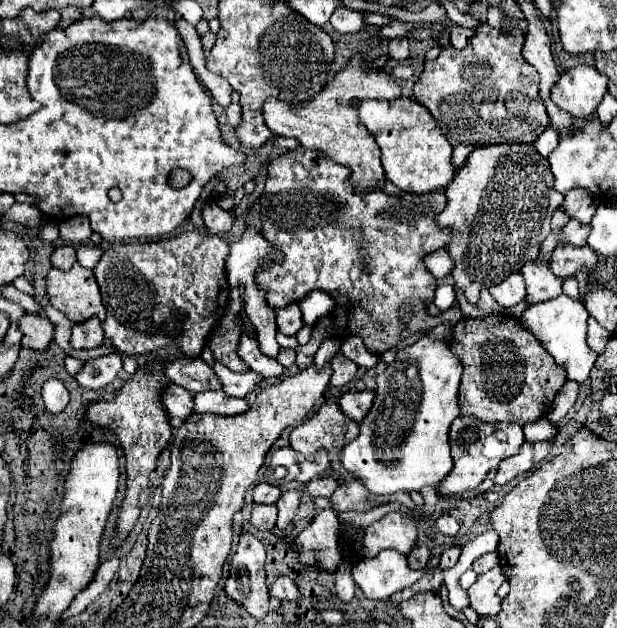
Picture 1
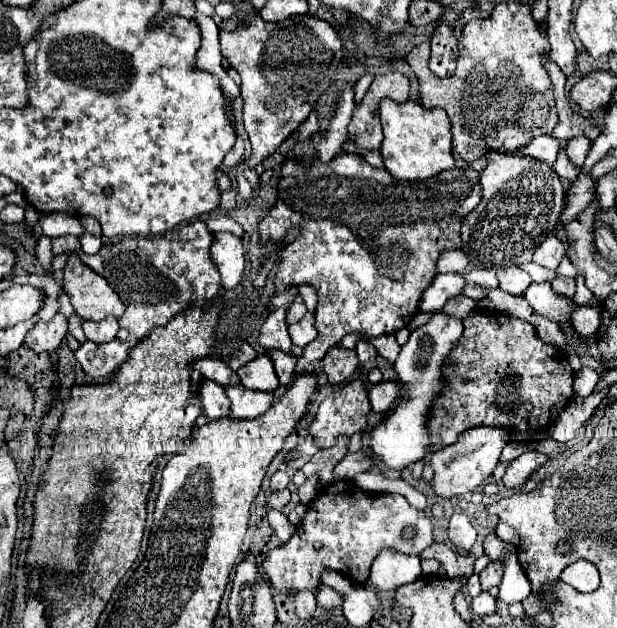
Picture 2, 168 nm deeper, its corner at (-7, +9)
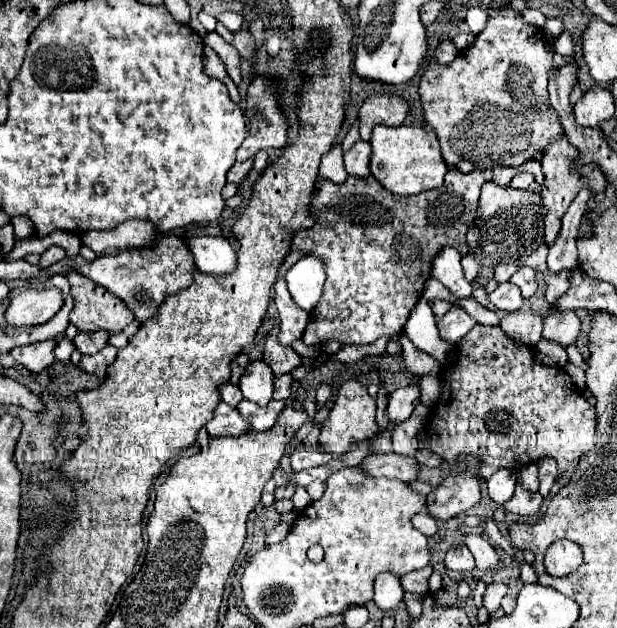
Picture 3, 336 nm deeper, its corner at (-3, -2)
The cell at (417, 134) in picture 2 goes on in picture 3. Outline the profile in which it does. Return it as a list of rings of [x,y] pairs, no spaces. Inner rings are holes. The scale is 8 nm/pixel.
[[[376,126],[372,130],[370,146],[370,172],[392,194],[410,196],[422,190],[434,190],[442,186],[448,166],[440,156],[440,144],[436,134],[414,126]]]

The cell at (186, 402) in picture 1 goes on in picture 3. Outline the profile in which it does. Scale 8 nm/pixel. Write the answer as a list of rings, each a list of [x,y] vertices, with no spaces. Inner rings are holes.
[[[220,402],[214,410],[214,418],[206,424],[206,430],[210,438],[218,438],[226,434],[246,434],[250,430],[250,424],[246,424],[246,420],[236,412],[236,408]]]

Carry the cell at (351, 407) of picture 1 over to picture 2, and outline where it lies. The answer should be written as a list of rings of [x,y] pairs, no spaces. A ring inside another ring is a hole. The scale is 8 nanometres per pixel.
[[[380,381],[372,387],[368,387],[368,399],[370,399],[372,411],[386,413],[392,407],[394,399],[398,397],[398,391],[400,391],[400,387],[394,381]]]

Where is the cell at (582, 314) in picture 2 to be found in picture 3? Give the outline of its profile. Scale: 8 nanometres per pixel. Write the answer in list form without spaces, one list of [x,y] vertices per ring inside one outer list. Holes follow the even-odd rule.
[[[552,312],[544,318],[542,338],[554,340],[564,348],[576,342],[578,332],[580,332],[580,318],[574,312]]]

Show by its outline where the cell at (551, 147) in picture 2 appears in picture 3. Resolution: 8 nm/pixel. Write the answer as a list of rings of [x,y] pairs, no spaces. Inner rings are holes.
[[[518,172],[514,178],[512,178],[512,188],[526,188],[526,190],[532,190],[532,192],[540,192],[540,186],[536,184],[534,176],[530,172]]]

